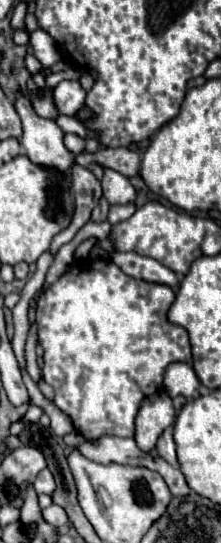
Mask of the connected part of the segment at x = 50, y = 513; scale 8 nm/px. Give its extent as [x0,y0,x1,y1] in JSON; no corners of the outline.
[42,504,68,526]

